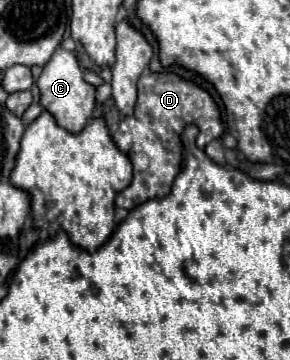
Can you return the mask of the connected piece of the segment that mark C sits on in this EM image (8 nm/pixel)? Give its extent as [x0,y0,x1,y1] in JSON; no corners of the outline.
[36,49,96,133]

